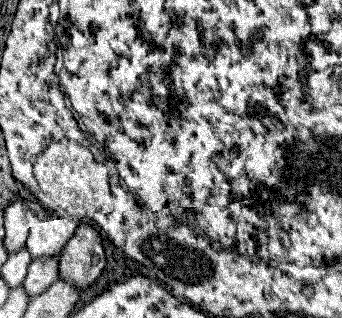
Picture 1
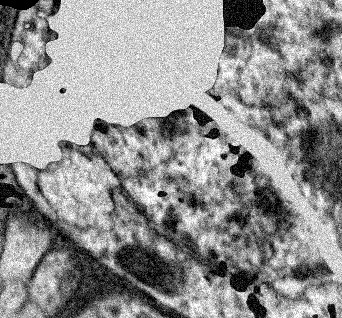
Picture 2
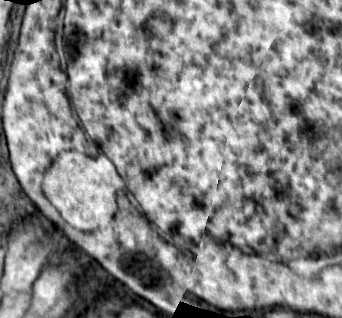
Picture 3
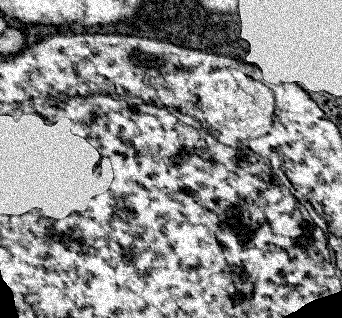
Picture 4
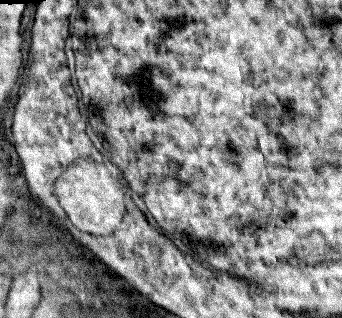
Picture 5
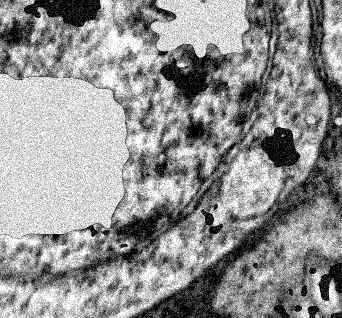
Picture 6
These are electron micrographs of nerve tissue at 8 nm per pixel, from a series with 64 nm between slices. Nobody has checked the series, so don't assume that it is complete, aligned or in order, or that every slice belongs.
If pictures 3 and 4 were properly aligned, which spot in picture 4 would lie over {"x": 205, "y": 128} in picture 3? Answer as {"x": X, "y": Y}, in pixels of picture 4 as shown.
{"x": 153, "y": 216}

